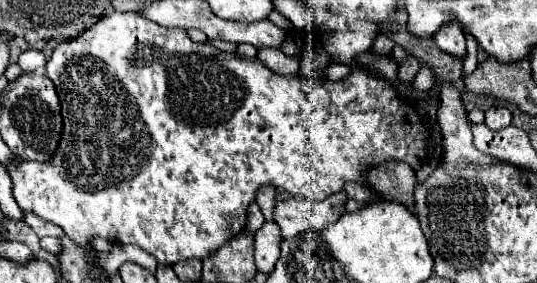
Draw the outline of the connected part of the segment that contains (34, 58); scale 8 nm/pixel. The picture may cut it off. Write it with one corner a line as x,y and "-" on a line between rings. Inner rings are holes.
26,49
18,57
18,65
22,67
22,71
42,71
44,63
46,63
46,57
38,49

